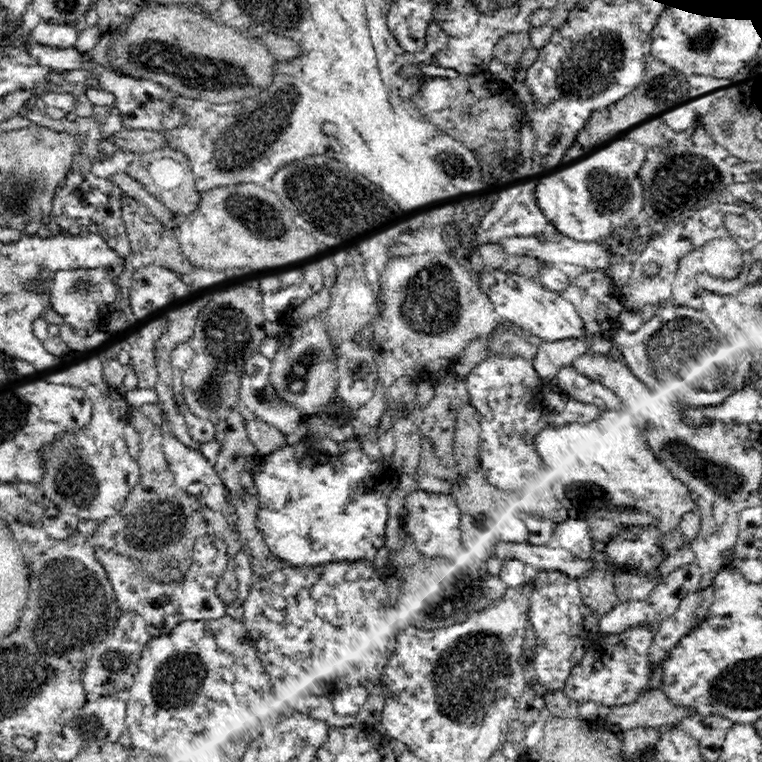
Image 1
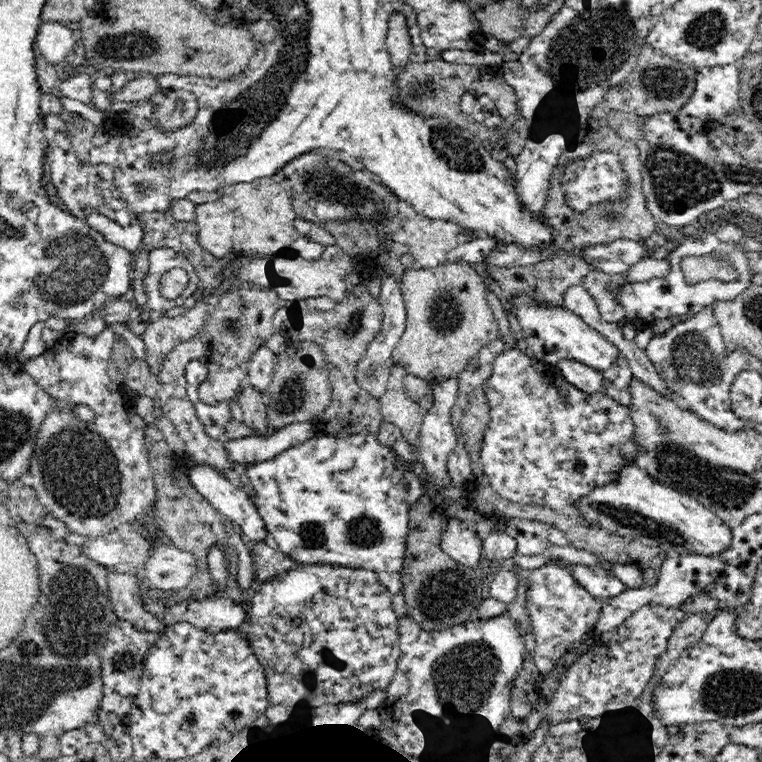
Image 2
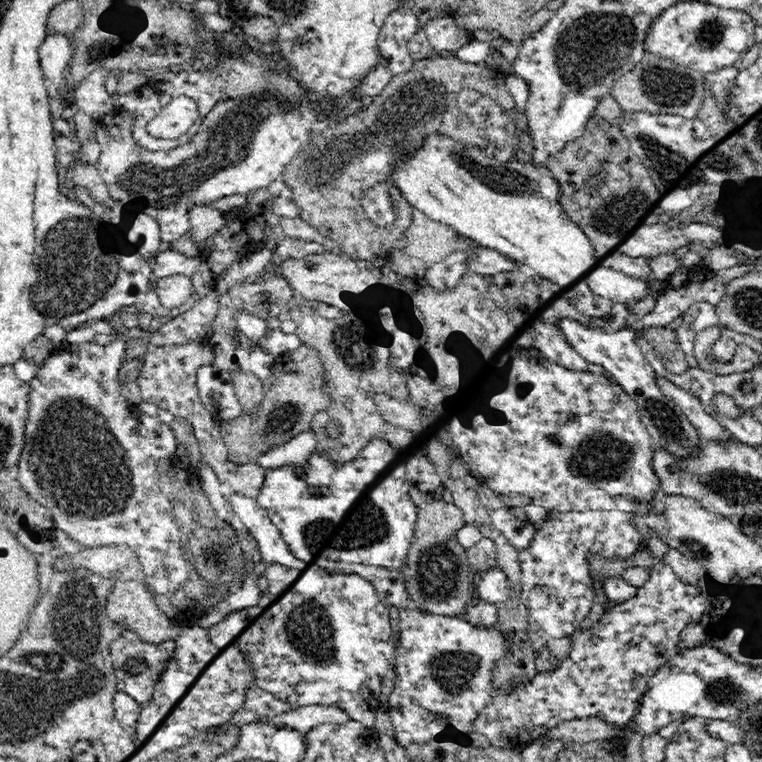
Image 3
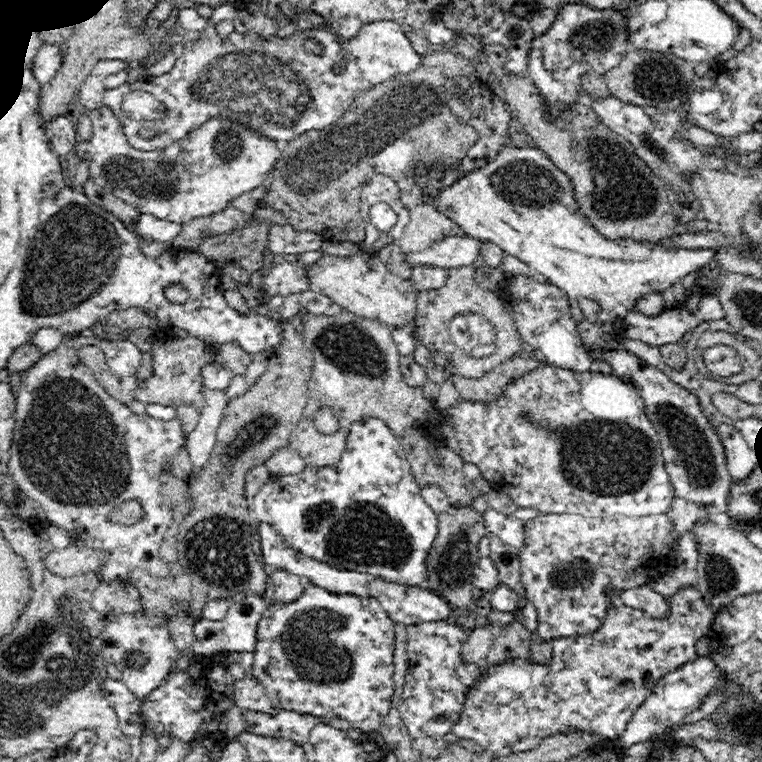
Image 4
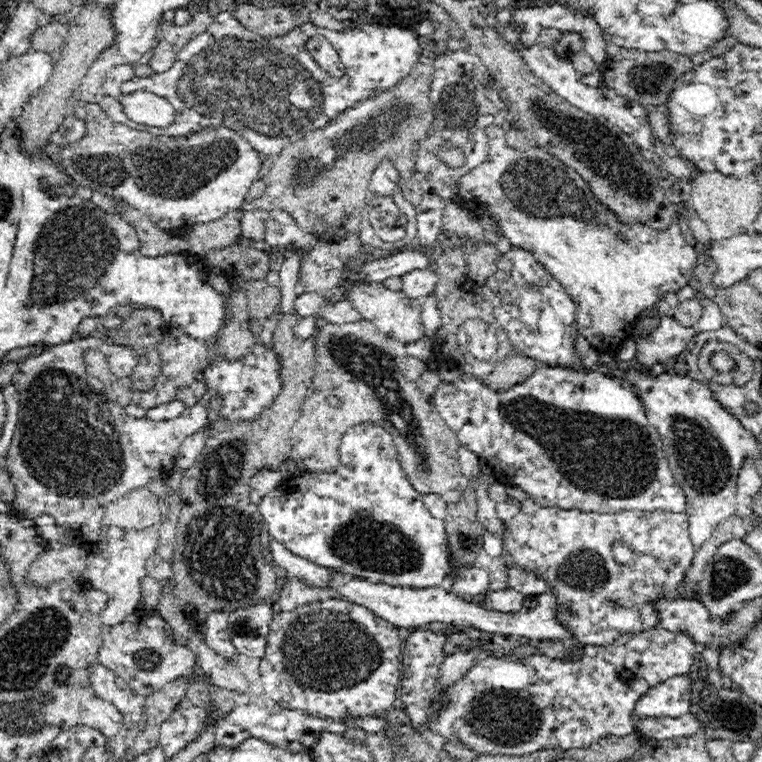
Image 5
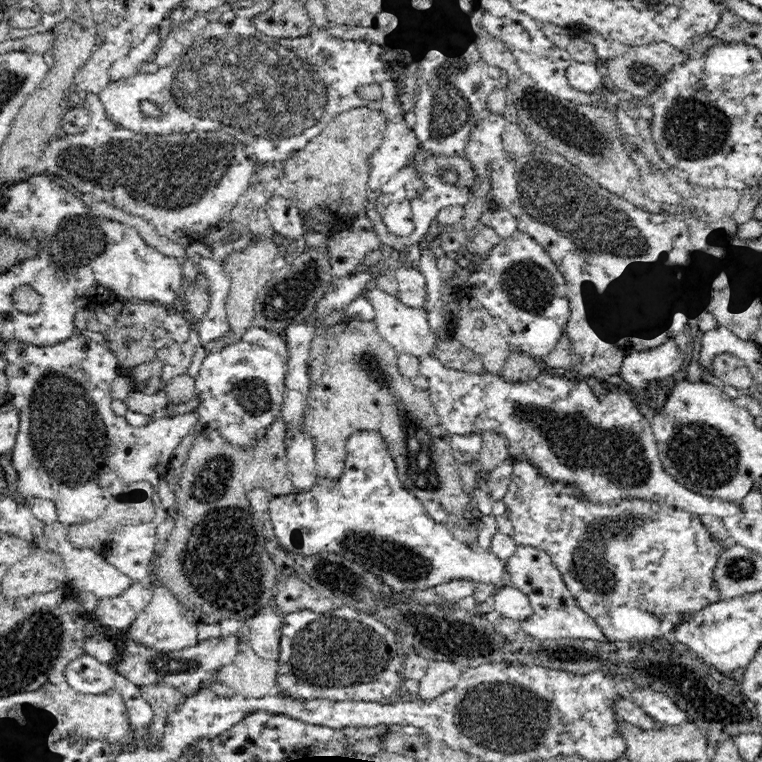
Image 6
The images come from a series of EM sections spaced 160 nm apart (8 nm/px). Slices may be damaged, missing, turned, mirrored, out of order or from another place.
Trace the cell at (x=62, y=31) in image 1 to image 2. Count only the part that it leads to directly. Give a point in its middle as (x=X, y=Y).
(x=56, y=42)

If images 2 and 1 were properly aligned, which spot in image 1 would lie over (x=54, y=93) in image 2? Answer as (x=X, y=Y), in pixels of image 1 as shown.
(x=52, y=102)

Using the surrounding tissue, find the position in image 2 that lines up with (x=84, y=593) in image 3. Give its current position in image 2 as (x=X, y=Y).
(x=79, y=588)

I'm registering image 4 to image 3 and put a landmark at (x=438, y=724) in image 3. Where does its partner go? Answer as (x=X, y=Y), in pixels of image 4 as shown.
(x=441, y=727)

